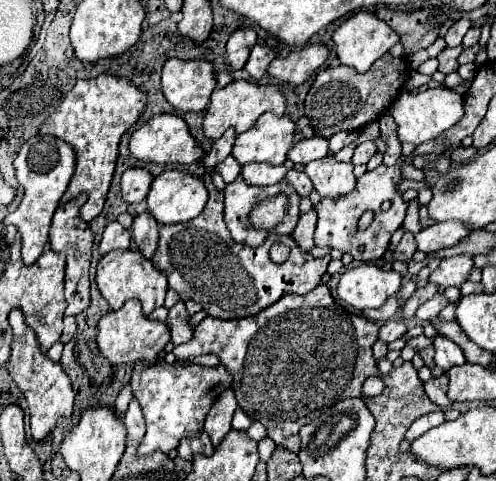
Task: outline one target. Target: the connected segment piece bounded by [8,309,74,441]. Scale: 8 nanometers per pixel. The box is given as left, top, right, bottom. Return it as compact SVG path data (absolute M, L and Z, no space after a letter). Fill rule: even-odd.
M14 309L10 313L10 325L14 331L14 343L8 359L8 371L28 401L32 437L36 441L42 441L58 425L60 419L70 419L72 405L74 405L74 391L62 365L50 361L46 353L40 349L36 333L26 325L20 309Z

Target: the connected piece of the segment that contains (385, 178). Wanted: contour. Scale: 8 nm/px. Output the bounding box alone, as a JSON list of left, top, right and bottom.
[314,139,448,263]

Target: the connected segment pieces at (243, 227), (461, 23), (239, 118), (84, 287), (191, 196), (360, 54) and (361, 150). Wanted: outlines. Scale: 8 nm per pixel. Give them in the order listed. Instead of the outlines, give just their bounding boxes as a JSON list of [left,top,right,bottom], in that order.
[[224,175,300,247],[445,18,472,47],[204,79,286,139],[50,193,94,315],[146,169,208,225],[334,11,400,73],[352,141,376,165]]

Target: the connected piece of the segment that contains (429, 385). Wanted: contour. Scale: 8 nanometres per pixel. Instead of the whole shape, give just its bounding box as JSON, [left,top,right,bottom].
[424,373,452,407]

